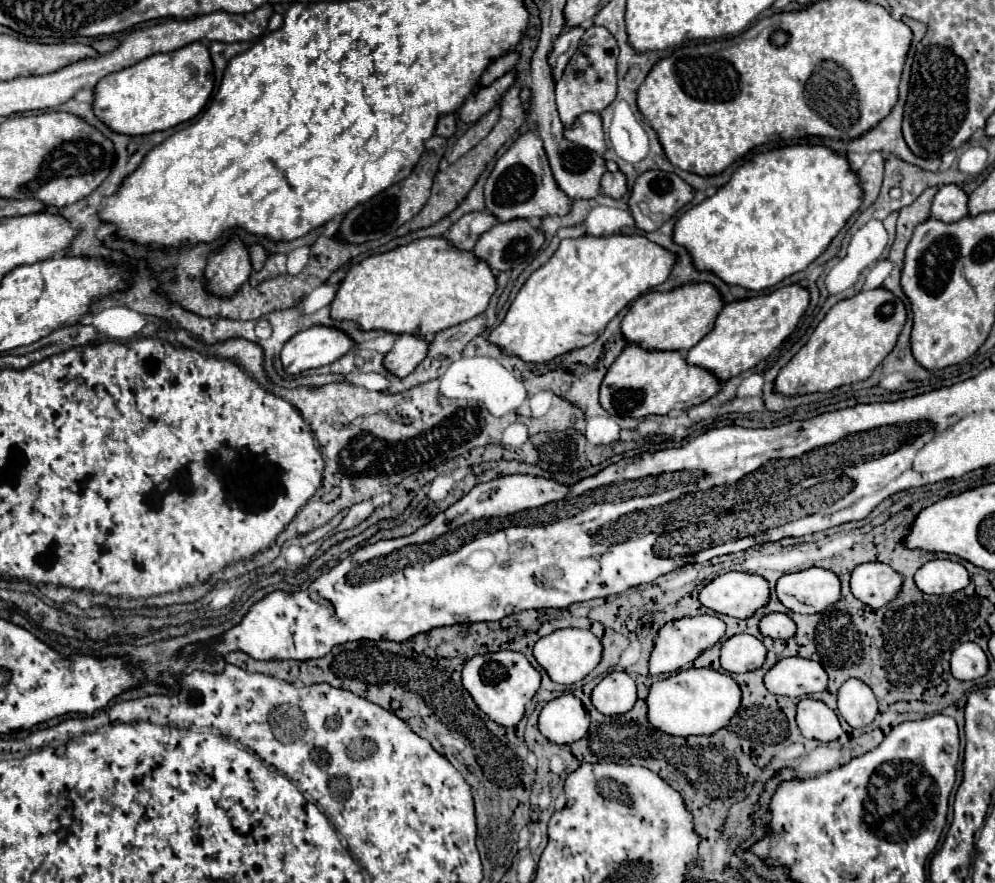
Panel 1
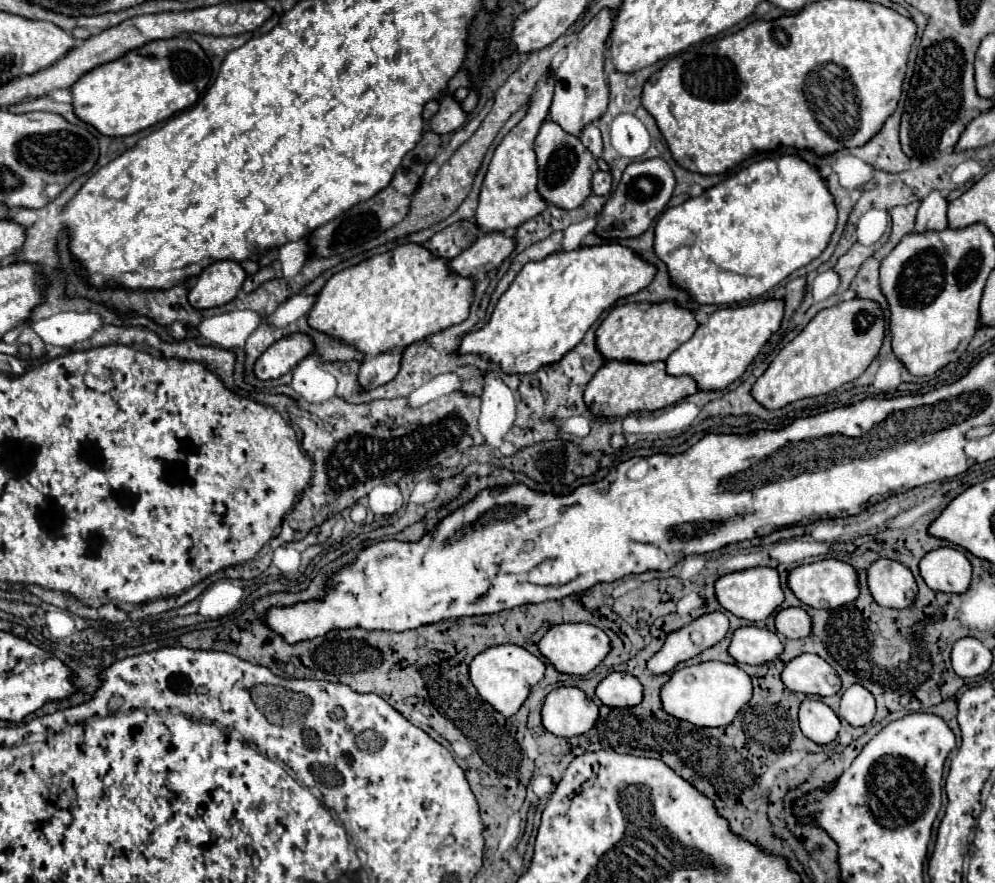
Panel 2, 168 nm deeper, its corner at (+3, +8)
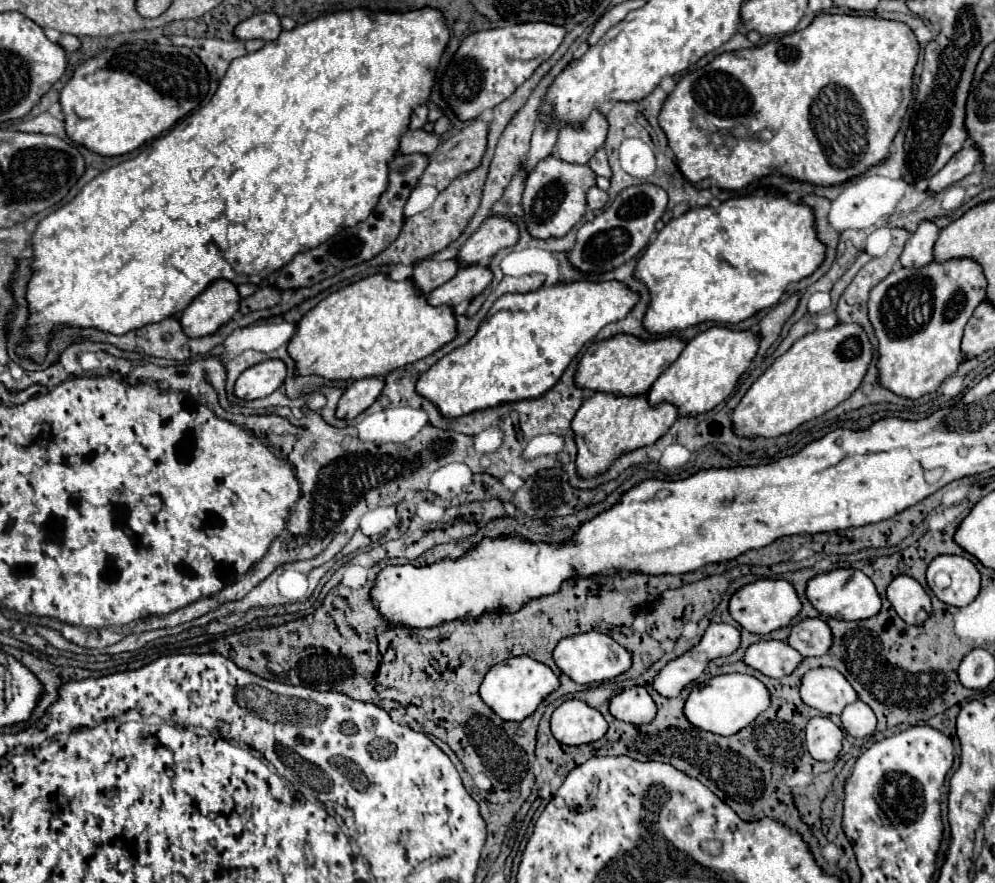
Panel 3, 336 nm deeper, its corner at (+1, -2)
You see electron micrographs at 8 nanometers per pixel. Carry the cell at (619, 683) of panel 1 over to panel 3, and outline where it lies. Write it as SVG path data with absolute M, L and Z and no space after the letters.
M633 686L611 698L609 712L629 724L645 724L653 720L655 702L643 686Z

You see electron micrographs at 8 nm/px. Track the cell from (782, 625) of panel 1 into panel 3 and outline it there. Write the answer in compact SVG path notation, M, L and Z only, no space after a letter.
M805 618L791 628L787 644L801 656L823 656L831 646L829 626L823 618Z

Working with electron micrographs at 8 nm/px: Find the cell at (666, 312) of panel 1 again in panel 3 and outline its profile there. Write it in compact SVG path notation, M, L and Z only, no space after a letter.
M623 332L601 342L593 342L585 350L579 362L577 386L593 390L593 392L613 392L613 394L623 394L623 396L643 394L679 358L685 346L687 342L677 336L643 340L639 336L623 334Z

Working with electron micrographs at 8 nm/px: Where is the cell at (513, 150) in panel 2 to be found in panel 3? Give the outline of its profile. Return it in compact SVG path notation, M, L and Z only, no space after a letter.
M491 214L483 220L477 232L463 244L457 258L461 264L483 264L503 248L519 240L519 226L505 216Z

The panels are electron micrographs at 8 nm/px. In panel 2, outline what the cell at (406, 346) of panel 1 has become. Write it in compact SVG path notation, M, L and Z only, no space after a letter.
M399 352L365 356L361 362L361 368L359 368L359 374L357 374L359 388L363 392L367 392L367 390L373 390L373 388L387 384L399 372L399 362L401 362Z

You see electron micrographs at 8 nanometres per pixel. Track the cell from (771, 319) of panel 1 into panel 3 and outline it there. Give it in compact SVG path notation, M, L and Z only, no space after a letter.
M713 326L687 342L681 356L655 380L649 390L649 402L673 402L679 408L679 416L701 414L721 404L735 390L741 374L751 366L761 336L751 330L729 330L725 326Z

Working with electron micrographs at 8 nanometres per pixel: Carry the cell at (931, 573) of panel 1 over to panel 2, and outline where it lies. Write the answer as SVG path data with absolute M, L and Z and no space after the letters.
M937 548L923 556L921 576L931 590L963 594L971 582L971 562L961 550Z

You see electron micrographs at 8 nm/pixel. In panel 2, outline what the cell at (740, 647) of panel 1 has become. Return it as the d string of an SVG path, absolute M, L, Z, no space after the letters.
M745 626L735 630L729 646L729 654L739 664L765 664L775 660L781 652L781 638L775 632L757 626Z

